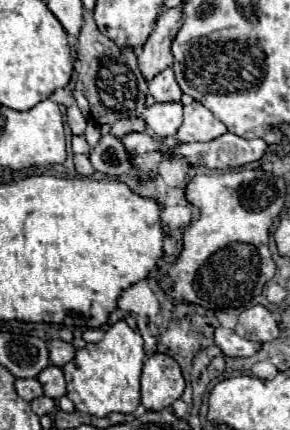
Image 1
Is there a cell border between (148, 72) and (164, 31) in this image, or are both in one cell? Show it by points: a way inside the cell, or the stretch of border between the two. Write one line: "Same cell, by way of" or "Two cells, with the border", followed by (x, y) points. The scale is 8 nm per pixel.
Same cell, by way of (152, 67), (155, 45)

